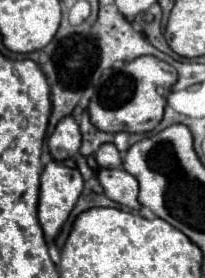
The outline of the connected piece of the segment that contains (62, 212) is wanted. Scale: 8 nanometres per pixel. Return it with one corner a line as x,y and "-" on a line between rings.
49,162
41,174
39,190
39,224
43,228
45,242
55,242
65,220
69,218
79,194
83,190
83,178
79,170
67,168
65,164

